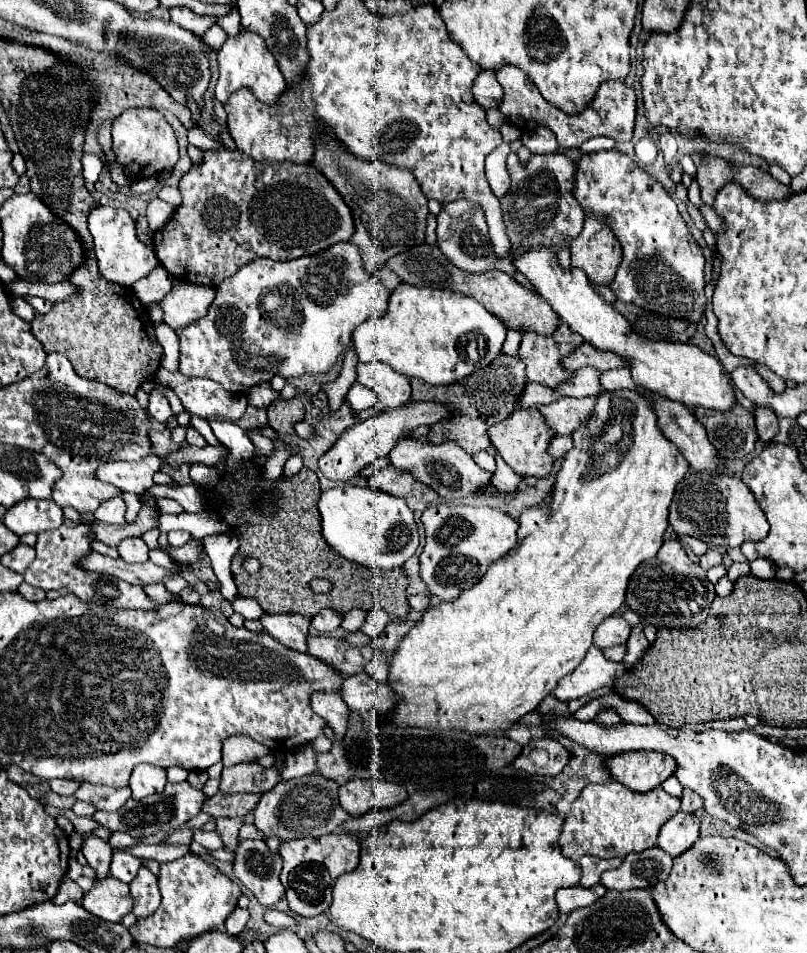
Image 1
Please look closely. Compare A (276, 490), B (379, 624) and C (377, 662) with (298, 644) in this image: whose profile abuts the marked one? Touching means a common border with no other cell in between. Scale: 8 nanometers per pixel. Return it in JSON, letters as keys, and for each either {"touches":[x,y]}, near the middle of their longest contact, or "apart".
{"A":{"touches":[288,613]},"B":"apart","C":"apart"}

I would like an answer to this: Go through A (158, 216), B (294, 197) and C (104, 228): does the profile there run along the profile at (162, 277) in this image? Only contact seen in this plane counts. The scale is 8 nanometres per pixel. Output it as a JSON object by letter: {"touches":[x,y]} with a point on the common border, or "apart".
{"A":"apart","B":{"touches":[166,269]},"C":{"touches":[146,275]}}

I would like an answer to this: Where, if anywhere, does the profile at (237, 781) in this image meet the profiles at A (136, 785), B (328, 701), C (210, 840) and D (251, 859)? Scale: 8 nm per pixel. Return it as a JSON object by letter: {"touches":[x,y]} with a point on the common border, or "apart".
{"A":"apart","B":"apart","C":"apart","D":"apart"}

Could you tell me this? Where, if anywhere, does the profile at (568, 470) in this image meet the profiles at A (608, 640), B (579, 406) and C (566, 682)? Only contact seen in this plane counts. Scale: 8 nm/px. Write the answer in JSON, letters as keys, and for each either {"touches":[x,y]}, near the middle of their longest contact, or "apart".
{"A":{"touches":[598,625]},"B":{"touches":[589,418]},"C":{"touches":[573,668]}}

